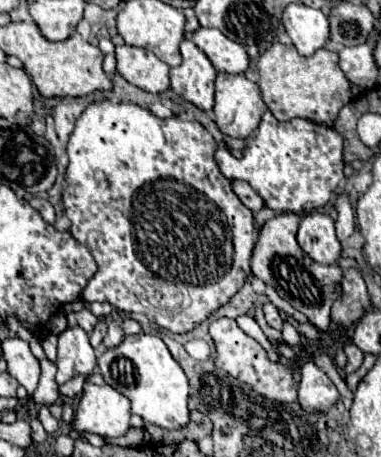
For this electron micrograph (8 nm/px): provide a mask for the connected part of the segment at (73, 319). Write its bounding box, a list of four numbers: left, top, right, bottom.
[67,305,97,333]

